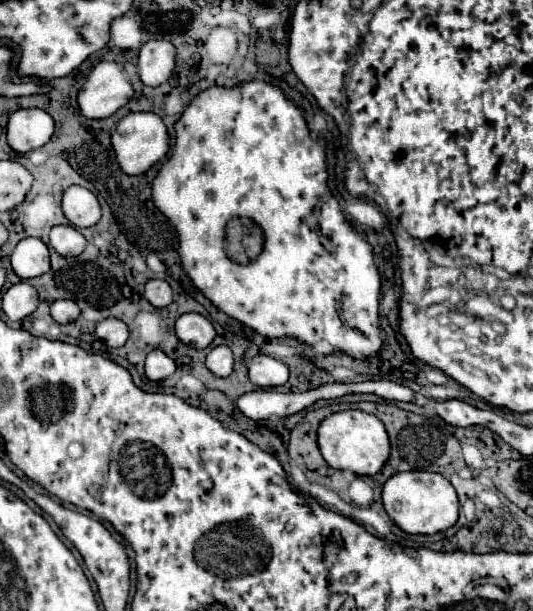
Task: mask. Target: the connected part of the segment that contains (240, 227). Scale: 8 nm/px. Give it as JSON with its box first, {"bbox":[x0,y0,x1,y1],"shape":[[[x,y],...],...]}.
{"bbox":[225,218,263,264],"shape":[[[249,218],[229,220],[225,240],[227,240],[227,252],[231,260],[239,264],[247,264],[255,260],[263,250],[263,232]]]}

